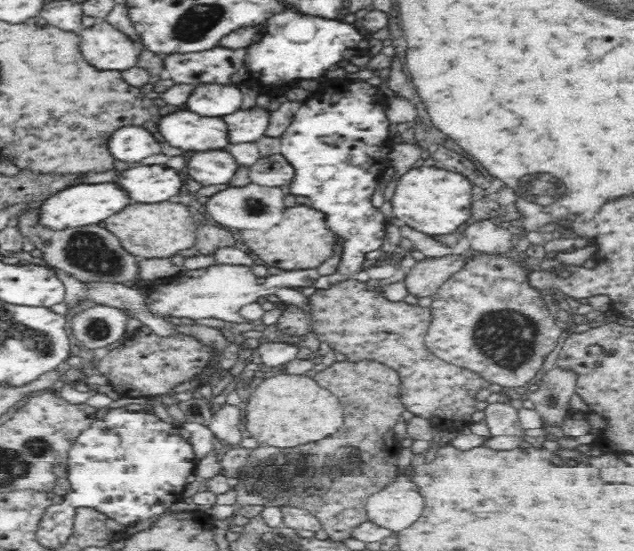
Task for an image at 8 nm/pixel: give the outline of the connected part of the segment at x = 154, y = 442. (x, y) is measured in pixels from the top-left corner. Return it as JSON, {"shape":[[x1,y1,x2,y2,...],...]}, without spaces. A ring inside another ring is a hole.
{"shape":[[123,407,103,411,91,425,82,431,67,453,67,479,75,491,75,507,89,507,111,519,129,526,148,518,166,513,180,499,186,478,198,462,192,445,179,434,179,428,163,422,155,415,129,411]]}

